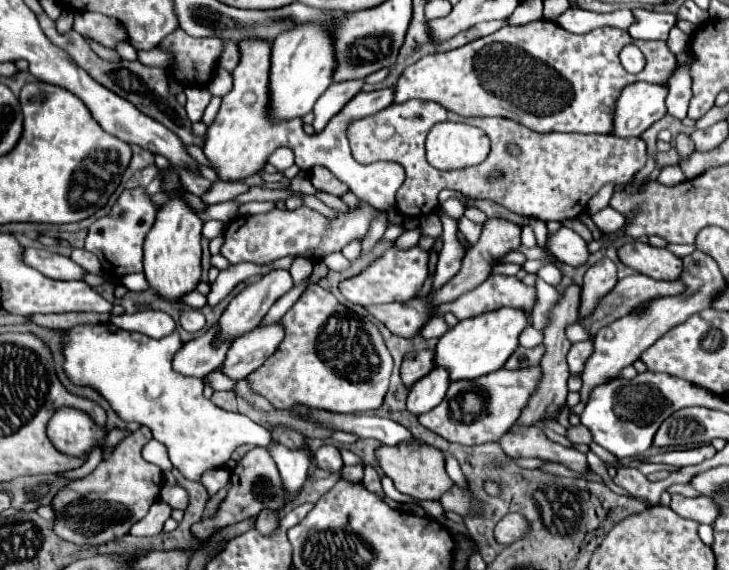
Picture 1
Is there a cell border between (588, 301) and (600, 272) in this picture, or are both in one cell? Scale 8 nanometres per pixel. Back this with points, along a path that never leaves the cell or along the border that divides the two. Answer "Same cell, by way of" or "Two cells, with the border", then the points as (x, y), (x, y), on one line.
Same cell, by way of (590, 287)

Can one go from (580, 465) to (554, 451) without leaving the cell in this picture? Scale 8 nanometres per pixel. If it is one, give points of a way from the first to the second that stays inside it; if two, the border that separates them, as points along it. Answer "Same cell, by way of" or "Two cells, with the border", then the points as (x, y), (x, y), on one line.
Same cell, by way of (570, 457)

